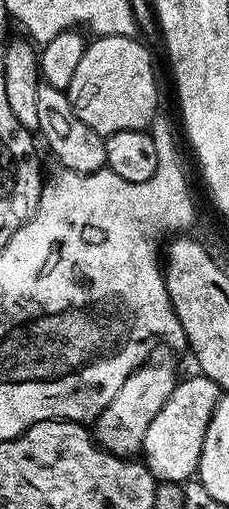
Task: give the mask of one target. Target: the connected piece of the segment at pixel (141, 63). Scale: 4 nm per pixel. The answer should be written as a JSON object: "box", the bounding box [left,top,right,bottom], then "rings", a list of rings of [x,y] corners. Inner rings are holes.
{"box":[67,36,158,135],"rings":[[[136,36],[97,37],[90,40],[79,59],[79,67],[75,67],[75,75],[71,75],[67,90],[68,108],[73,109],[75,115],[96,133],[108,135],[115,131],[148,130],[158,116],[157,77],[153,74],[153,57],[148,47],[140,45],[137,40]]]}

